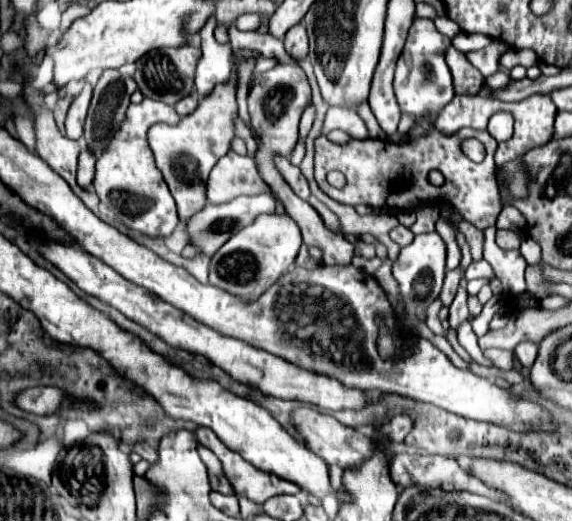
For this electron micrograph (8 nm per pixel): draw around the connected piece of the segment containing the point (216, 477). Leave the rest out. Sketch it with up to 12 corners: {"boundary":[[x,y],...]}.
{"boundary":[[204,446],[200,454],[208,464],[212,490],[234,494],[220,460]]}

